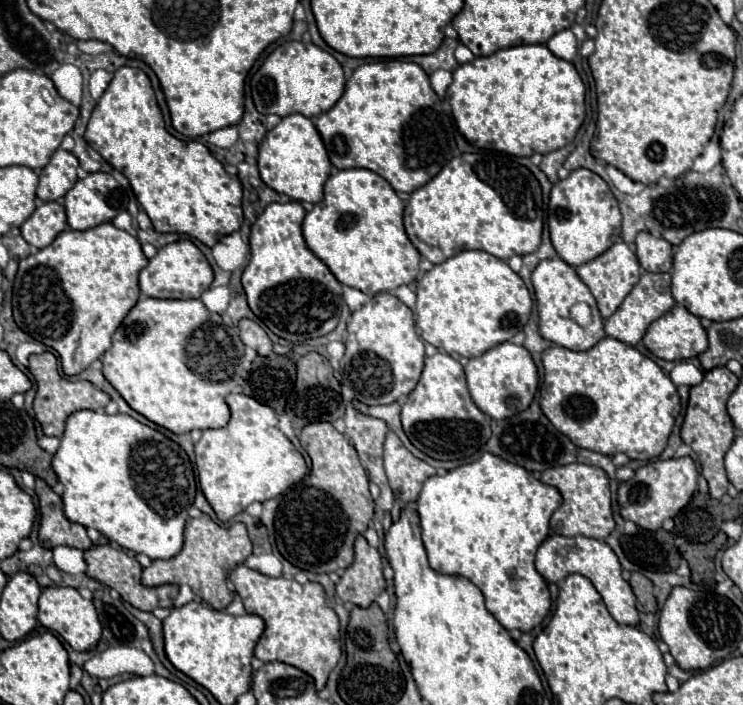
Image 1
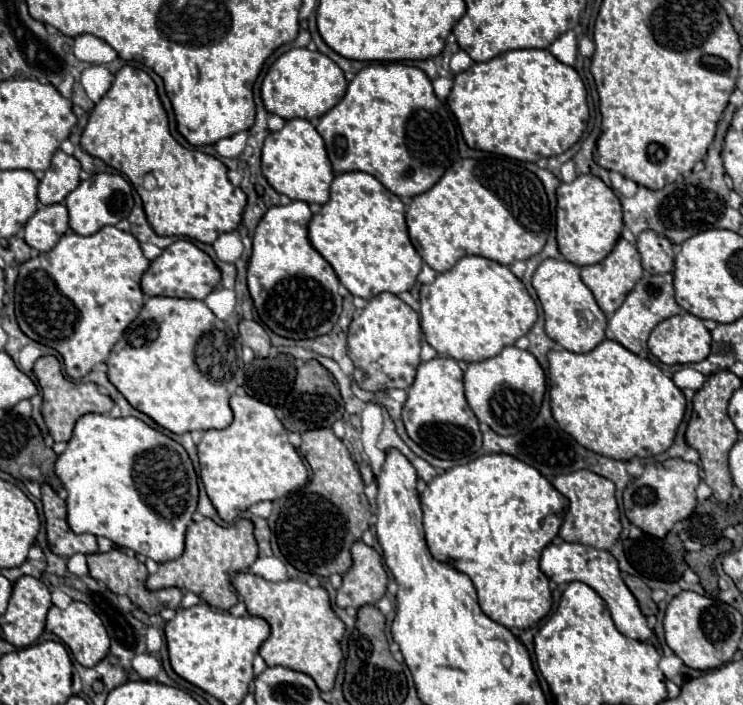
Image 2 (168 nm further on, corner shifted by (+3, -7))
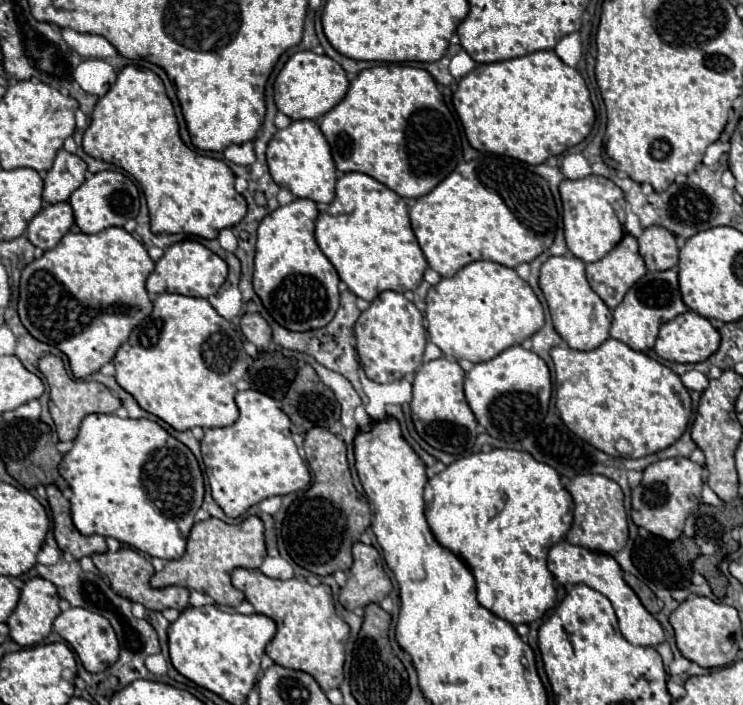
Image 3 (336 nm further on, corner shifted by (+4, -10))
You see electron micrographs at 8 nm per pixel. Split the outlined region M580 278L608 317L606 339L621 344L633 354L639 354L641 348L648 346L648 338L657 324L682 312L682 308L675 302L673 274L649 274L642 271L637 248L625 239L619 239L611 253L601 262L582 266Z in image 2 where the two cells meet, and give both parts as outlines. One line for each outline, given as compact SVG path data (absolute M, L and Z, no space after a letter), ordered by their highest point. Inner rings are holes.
M619 239L611 253L601 262L580 268L581 281L591 290L599 308L607 317L614 314L621 307L621 304L627 298L628 292L631 292L637 281L643 277L643 274L641 258L637 248L625 239Z
M644 272L643 277L637 281L631 292L628 292L621 307L608 316L606 339L621 344L633 354L639 354L641 348L648 346L648 338L657 324L682 312L682 308L675 302L673 280L672 273L649 274L649 272Z

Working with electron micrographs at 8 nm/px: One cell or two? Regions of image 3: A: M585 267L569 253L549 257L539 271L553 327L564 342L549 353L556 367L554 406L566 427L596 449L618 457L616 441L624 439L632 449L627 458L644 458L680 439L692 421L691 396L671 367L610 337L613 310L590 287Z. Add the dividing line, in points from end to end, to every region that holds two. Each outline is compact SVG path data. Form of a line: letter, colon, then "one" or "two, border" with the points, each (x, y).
A: two, border (609, 336), (606, 340), (589, 350), (579, 350), (569, 345), (564, 345)

